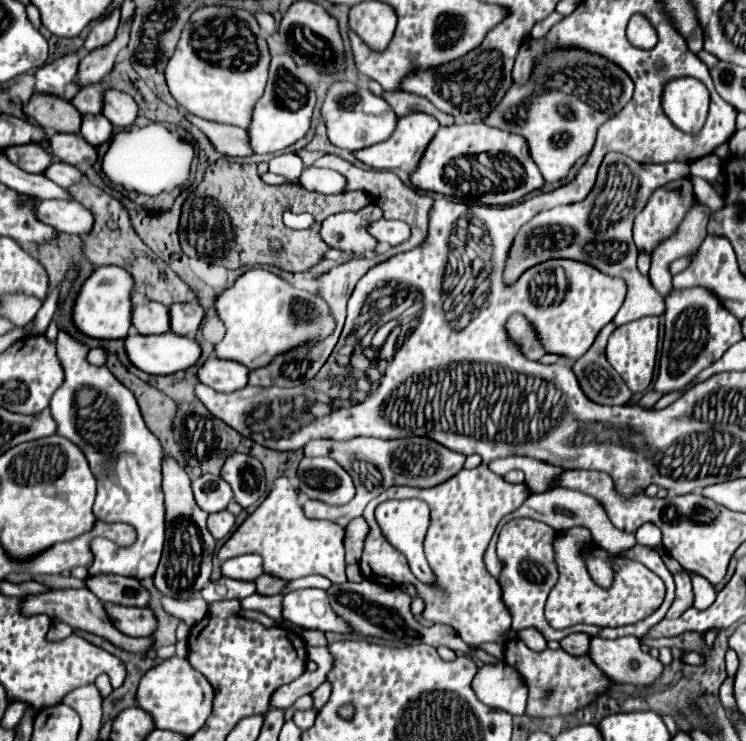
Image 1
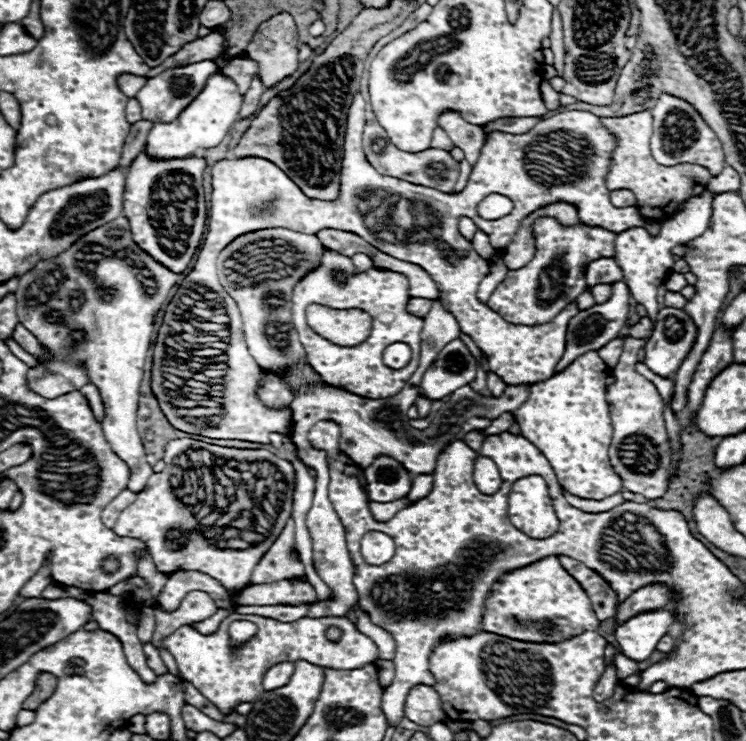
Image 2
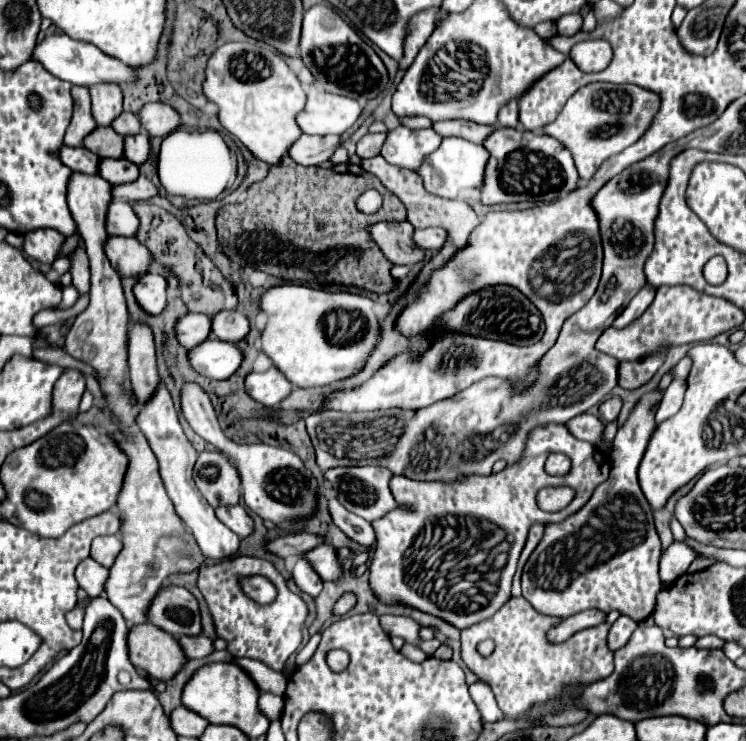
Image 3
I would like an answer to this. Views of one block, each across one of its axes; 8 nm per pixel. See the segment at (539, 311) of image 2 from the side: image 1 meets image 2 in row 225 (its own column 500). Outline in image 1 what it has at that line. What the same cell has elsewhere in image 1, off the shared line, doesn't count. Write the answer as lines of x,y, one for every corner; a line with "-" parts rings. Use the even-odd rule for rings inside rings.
516,518
516,520
508,522
508,524
502,528
500,536
498,536
498,558
502,560
500,586
502,586
504,604
506,604
508,610
512,612
512,628
514,628
516,632
522,630
522,628
536,628
536,630
540,630
540,632
544,634
546,640
558,640
558,642
560,642
562,638
566,638
568,634
579,632
586,632
586,634
590,634
590,636
600,636
600,638
620,638
620,636
628,636
628,634
640,638
640,636
644,636
644,632
648,632
648,628
650,628
652,624
658,624
658,622
664,618
664,614
668,612
668,608
670,608
670,604
672,604
672,600
674,600
674,580
672,580
672,574
666,570
666,566
664,566
660,554
658,554
654,548
636,544
636,546
632,546
632,548
628,548
628,550
622,550
622,552
616,554
616,556
626,558
626,560
640,562
640,564
648,566
654,574
658,574
658,576
664,580
664,584
666,584
666,596
664,596
662,606
660,606
654,614
650,614
648,618
644,618
644,620
640,620
640,622
636,622
636,624
620,626
620,628
598,628
598,626
586,624
578,624
572,626
572,628
566,628
566,630
554,630
554,628
550,628
550,624
548,624
546,618
544,618
544,604
546,604
546,598
548,598
548,594
550,594
550,588
554,588
554,584
558,582
558,566
556,566
556,550
554,550
554,540
556,540
556,536
558,536
558,534
554,532
554,528
550,528
550,526
544,524
544,522
536,522
536,520
532,520
532,518

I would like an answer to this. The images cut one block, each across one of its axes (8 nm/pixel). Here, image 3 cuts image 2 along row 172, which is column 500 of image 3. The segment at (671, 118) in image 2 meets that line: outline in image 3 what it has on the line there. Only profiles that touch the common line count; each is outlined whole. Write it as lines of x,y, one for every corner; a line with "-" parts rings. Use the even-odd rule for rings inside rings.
480,680
474,682
474,684
470,686
470,696
472,696
474,704
478,706
482,718
484,718
486,722
496,722
496,720
502,720
502,718
504,718
504,714
500,712
498,704
496,704
496,700
494,700
494,694
492,694
490,686
486,686
484,682
480,682

